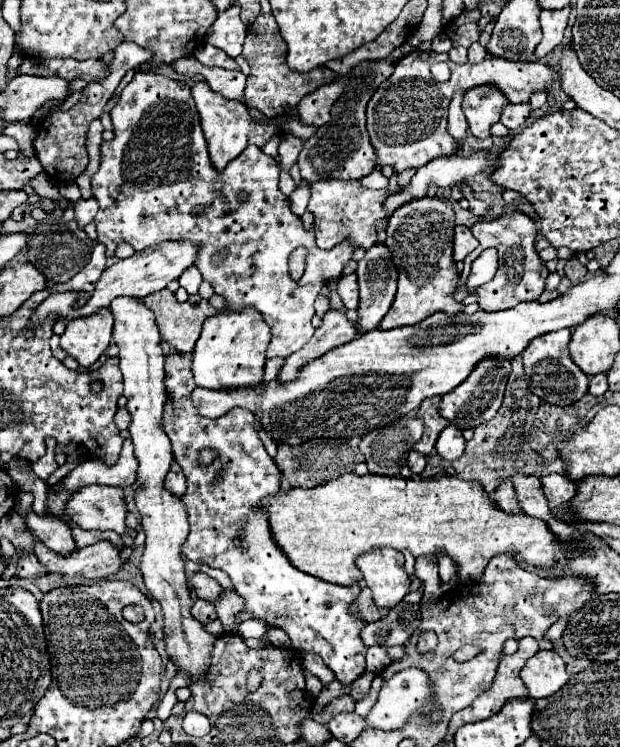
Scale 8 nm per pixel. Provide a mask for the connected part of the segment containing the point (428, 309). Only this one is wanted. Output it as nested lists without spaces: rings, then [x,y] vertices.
[[[417,198],[419,202],[407,202],[399,206],[387,222],[387,248],[393,252],[393,262],[399,268],[399,288],[391,310],[381,320],[381,328],[411,326],[435,312],[457,314],[461,304],[453,300],[453,292],[459,286],[459,274],[453,262],[453,228],[455,212],[449,198]]]

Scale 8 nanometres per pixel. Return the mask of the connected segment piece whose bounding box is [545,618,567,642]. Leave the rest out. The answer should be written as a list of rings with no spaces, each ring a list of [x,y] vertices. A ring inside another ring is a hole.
[[[563,618],[561,622],[555,622],[555,624],[545,632],[545,640],[547,640],[547,642],[557,642],[557,640],[561,638],[561,634],[563,634],[565,624],[567,624],[567,618]]]

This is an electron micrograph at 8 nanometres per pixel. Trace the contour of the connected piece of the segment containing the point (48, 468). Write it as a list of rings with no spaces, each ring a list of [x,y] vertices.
[[[46,437],[45,443],[47,446],[47,454],[45,454],[43,458],[39,458],[37,462],[33,462],[33,464],[31,464],[31,470],[33,470],[39,478],[43,478],[43,480],[47,480],[47,478],[49,478],[49,474],[57,470],[54,451],[55,439],[53,437]]]

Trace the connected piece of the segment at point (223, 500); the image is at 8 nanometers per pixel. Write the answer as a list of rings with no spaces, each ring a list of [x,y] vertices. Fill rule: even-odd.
[[[169,352],[165,360],[165,390],[167,390],[167,402],[165,402],[165,412],[163,412],[163,430],[171,440],[171,450],[173,458],[179,462],[183,468],[189,488],[187,494],[181,498],[183,504],[187,506],[189,512],[189,524],[191,532],[187,540],[183,542],[181,550],[189,560],[203,560],[203,564],[223,570],[235,586],[235,592],[245,600],[245,610],[251,612],[255,618],[263,620],[269,626],[277,626],[287,632],[287,636],[293,642],[295,650],[301,652],[313,652],[323,658],[323,662],[333,670],[335,678],[341,684],[351,684],[355,682],[363,672],[365,672],[365,654],[367,646],[363,646],[359,632],[365,626],[365,622],[357,620],[347,612],[351,602],[359,596],[361,588],[357,584],[353,586],[337,586],[337,584],[327,584],[315,576],[303,574],[297,570],[287,556],[277,548],[277,544],[271,538],[269,524],[265,520],[265,514],[255,510],[257,502],[267,496],[267,494],[277,494],[279,492],[279,478],[281,472],[277,464],[269,458],[265,452],[265,446],[255,430],[255,416],[249,410],[235,408],[227,412],[223,418],[209,420],[199,414],[199,410],[193,406],[193,400],[189,394],[197,388],[193,382],[193,372],[191,372],[191,354],[177,354]],[[201,448],[213,448],[219,452],[217,460],[209,466],[199,466],[195,460],[201,452]],[[235,536],[243,536],[245,550],[239,550],[235,546]]]

